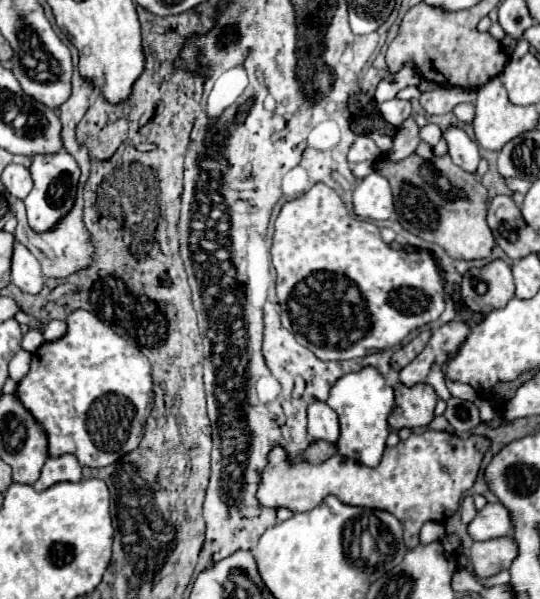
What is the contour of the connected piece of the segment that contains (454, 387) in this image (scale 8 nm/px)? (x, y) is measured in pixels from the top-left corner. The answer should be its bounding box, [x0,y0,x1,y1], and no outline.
[445,376,477,402]

